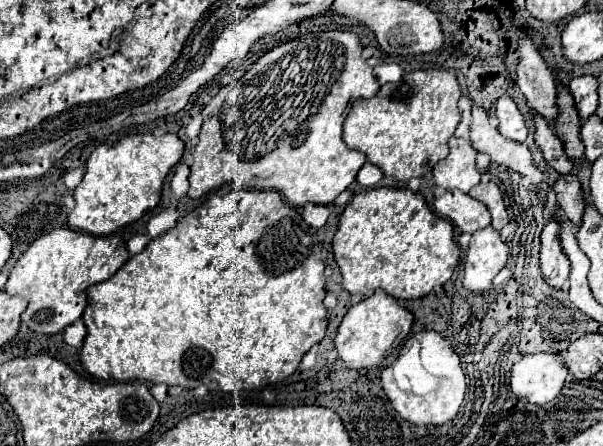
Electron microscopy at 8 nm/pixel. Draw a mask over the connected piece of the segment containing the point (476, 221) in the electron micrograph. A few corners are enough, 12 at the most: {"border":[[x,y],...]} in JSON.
{"border":[[462,191],[434,201],[462,233],[490,225],[486,205]]}

